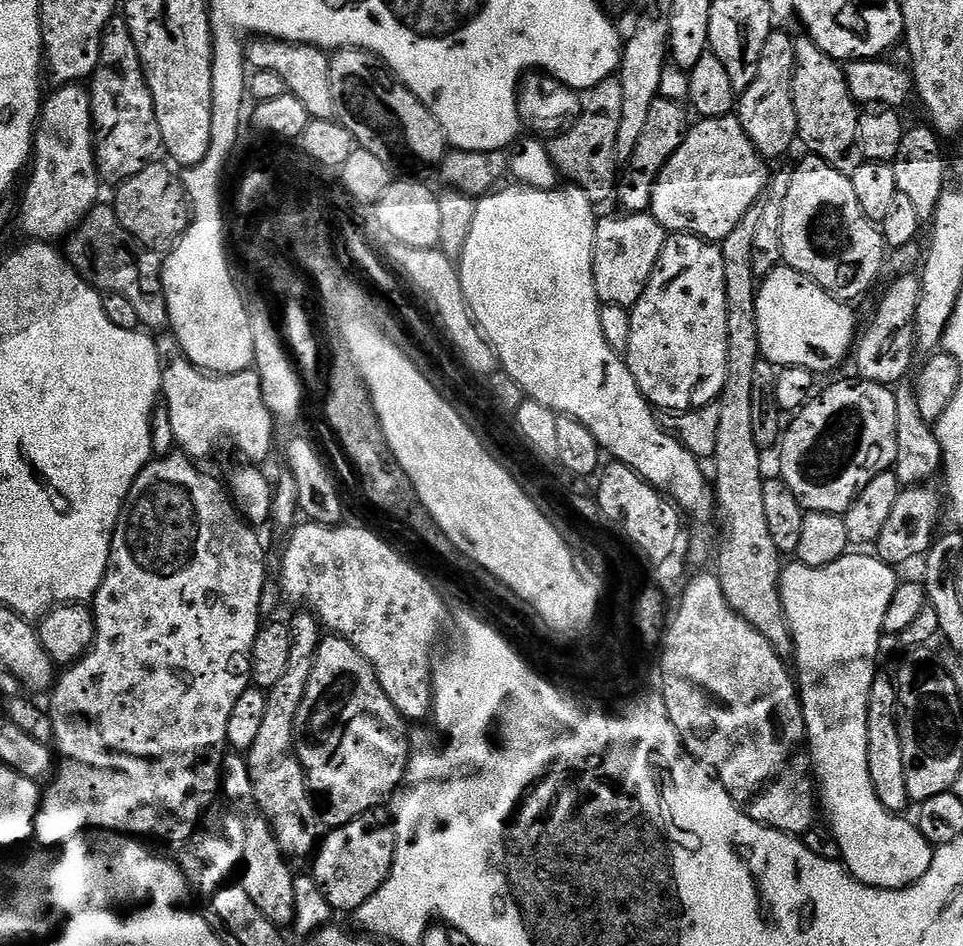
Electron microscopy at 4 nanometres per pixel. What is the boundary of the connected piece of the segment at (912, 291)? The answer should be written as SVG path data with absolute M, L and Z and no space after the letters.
M900 274L895 277L896 281L884 292L884 297L880 300L880 305L876 308L876 313L872 316L872 325L868 329L863 329L858 343L854 348L854 360L856 356L856 368L859 379L869 380L875 384L887 384L896 386L905 379L908 371L911 373L912 359L918 356L916 347L916 315L918 314L918 294L920 293L920 277L916 274Z

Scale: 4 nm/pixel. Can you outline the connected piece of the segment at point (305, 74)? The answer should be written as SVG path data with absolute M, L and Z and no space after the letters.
M256 38L246 48L247 63L257 72L270 70L281 75L289 92L306 106L309 117L314 120L331 120L334 116L329 59L329 53L323 48L315 48L312 44L291 44L285 40Z

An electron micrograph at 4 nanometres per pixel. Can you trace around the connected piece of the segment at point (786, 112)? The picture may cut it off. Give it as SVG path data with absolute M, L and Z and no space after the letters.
M773 30L762 46L758 74L754 82L738 96L738 115L750 142L769 162L784 156L798 140L798 114L794 110L792 79L796 73L796 40L780 30Z

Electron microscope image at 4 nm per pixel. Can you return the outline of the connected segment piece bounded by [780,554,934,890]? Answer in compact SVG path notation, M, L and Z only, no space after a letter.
M849 554L821 568L807 568L805 564L792 562L780 573L780 597L792 631L796 660L794 672L798 677L800 705L804 708L806 751L818 785L818 800L823 815L824 812L828 815L827 827L832 829L834 838L838 838L840 860L849 874L866 886L886 890L909 888L918 882L922 874L930 870L934 851L934 845L921 834L911 819L891 812L882 806L882 802L878 802L874 782L870 782L870 762L866 762L866 710L870 686L878 675L876 655L880 652L880 636L884 632L883 619L898 585L896 572L893 565L875 554Z

